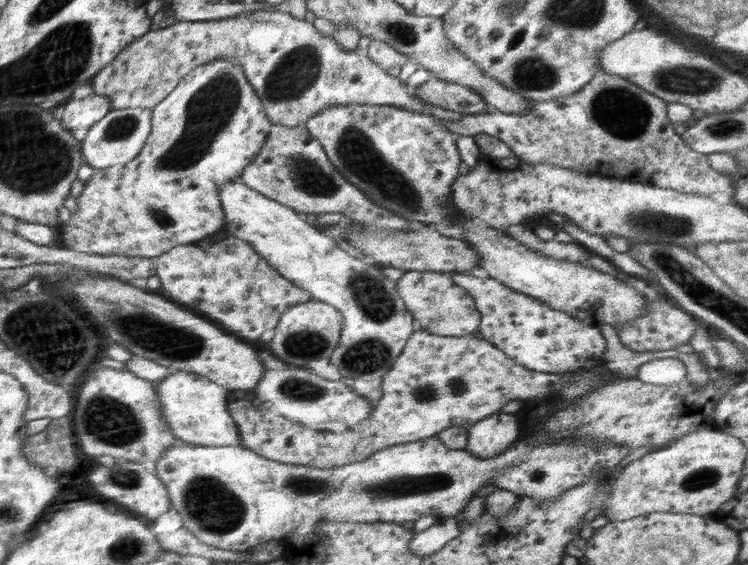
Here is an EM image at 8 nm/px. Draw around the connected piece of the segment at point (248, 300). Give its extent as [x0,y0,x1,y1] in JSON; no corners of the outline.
[154,228,312,340]

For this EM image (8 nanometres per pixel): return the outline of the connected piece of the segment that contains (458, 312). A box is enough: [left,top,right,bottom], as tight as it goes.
[395,271,481,337]

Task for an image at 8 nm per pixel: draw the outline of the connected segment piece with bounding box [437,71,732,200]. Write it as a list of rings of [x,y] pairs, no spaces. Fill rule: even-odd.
[[[600,71],[595,74],[595,77],[588,82],[586,86],[583,86],[577,93],[569,94],[569,96],[554,98],[553,100],[546,100],[545,102],[536,101],[536,104],[531,106],[531,109],[527,113],[505,113],[494,109],[489,113],[480,113],[473,115],[462,115],[461,120],[456,122],[450,122],[449,120],[441,120],[437,118],[453,135],[457,136],[476,136],[481,133],[489,136],[496,136],[510,147],[510,150],[522,160],[526,162],[536,163],[552,163],[556,166],[561,166],[566,169],[573,169],[577,172],[585,172],[585,170],[600,170],[599,174],[603,176],[610,176],[620,181],[640,182],[648,183],[660,188],[669,188],[670,190],[678,190],[688,194],[698,194],[704,196],[712,196],[712,194],[728,194],[728,200],[732,196],[732,186],[730,186],[730,177],[727,174],[720,173],[713,168],[707,161],[707,156],[702,153],[698,153],[692,150],[686,143],[680,138],[674,131],[674,125],[668,120],[667,117],[667,103],[662,99],[657,98],[653,94],[646,92],[643,88],[636,86],[633,82],[630,82],[627,78],[621,76],[614,76],[607,72]]]

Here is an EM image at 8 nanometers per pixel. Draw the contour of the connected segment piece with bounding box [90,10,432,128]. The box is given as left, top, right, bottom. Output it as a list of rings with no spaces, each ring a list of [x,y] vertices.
[[[250,11],[220,20],[180,22],[146,32],[125,46],[109,65],[92,78],[93,94],[107,96],[113,110],[124,108],[152,109],[160,104],[188,72],[208,61],[227,58],[241,65],[246,80],[263,103],[264,112],[271,124],[283,124],[294,128],[312,118],[321,110],[336,105],[392,105],[417,113],[432,115],[426,103],[415,95],[415,87],[399,83],[398,75],[390,75],[367,57],[366,48],[373,40],[362,37],[355,50],[346,52],[333,36],[323,36],[313,23],[296,19],[282,11]]]

